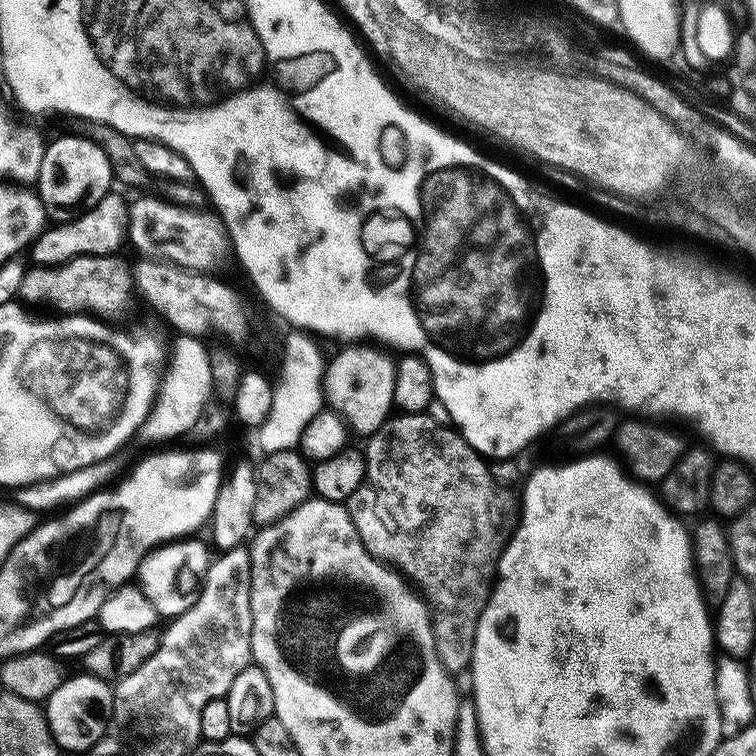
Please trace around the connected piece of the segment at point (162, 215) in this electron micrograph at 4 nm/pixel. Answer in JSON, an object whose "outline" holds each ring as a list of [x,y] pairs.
{"outline":[[[144,196],[141,200],[132,200],[128,209],[128,234],[127,239],[132,240],[134,247],[140,251],[144,258],[152,257],[158,260],[175,264],[178,268],[186,268],[189,272],[203,272],[205,274],[219,273],[219,268],[227,262],[228,256],[233,255],[232,245],[228,239],[228,231],[215,211],[207,210],[200,206],[185,206],[173,204],[167,199],[159,200],[156,196]]]}

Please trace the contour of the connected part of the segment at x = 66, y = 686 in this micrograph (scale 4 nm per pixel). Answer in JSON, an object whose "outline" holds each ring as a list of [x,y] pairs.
{"outline":[[[69,675],[62,682],[62,686],[58,686],[54,694],[50,694],[50,698],[43,705],[50,734],[59,751],[64,754],[66,752],[91,753],[94,742],[98,742],[98,738],[105,736],[112,720],[113,685],[107,680],[99,680],[94,675],[83,675]]]}

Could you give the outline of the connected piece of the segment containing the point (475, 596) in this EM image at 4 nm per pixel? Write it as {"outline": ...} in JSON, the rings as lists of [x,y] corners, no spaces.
{"outline":[[[405,412],[393,415],[388,419],[374,435],[367,437],[365,444],[368,445],[363,445],[362,451],[364,453],[364,461],[366,462],[366,474],[364,475],[362,486],[358,486],[358,490],[354,490],[354,494],[350,494],[346,507],[350,518],[354,522],[354,526],[358,530],[358,538],[362,538],[362,542],[369,554],[375,556],[377,560],[385,565],[395,568],[405,580],[411,582],[416,591],[420,593],[424,603],[431,609],[432,633],[434,634],[434,642],[438,650],[438,658],[447,672],[457,674],[456,672],[462,671],[463,668],[465,671],[472,662],[478,618],[482,614],[489,596],[492,594],[496,578],[496,564],[500,560],[500,555],[504,553],[504,545],[506,543],[504,508],[511,506],[512,496],[506,489],[499,488],[496,485],[496,480],[492,477],[491,470],[488,469],[490,467],[489,461],[481,456],[480,453],[475,452],[460,437],[460,433],[455,427],[449,426],[447,423],[444,424],[439,424],[432,417],[432,414],[428,412]]]}

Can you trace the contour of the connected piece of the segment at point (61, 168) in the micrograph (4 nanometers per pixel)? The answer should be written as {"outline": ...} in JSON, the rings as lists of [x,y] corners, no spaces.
{"outline":[[[60,136],[44,150],[42,170],[35,187],[44,204],[44,215],[52,222],[75,220],[82,212],[98,206],[102,198],[113,191],[114,177],[108,152],[96,141],[82,136]]]}

